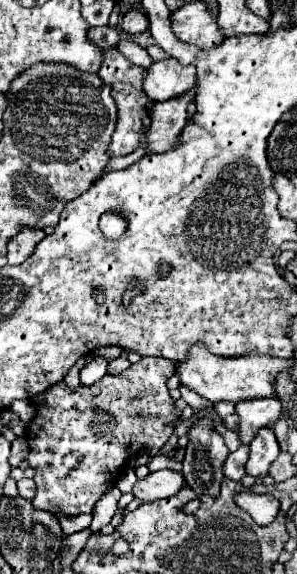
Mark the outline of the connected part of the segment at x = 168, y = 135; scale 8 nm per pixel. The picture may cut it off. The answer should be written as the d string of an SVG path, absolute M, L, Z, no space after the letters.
M186 92L180 98L154 104L150 114L150 126L146 130L146 146L150 152L166 152L178 144L178 134L188 122L186 106L192 100L192 92Z

